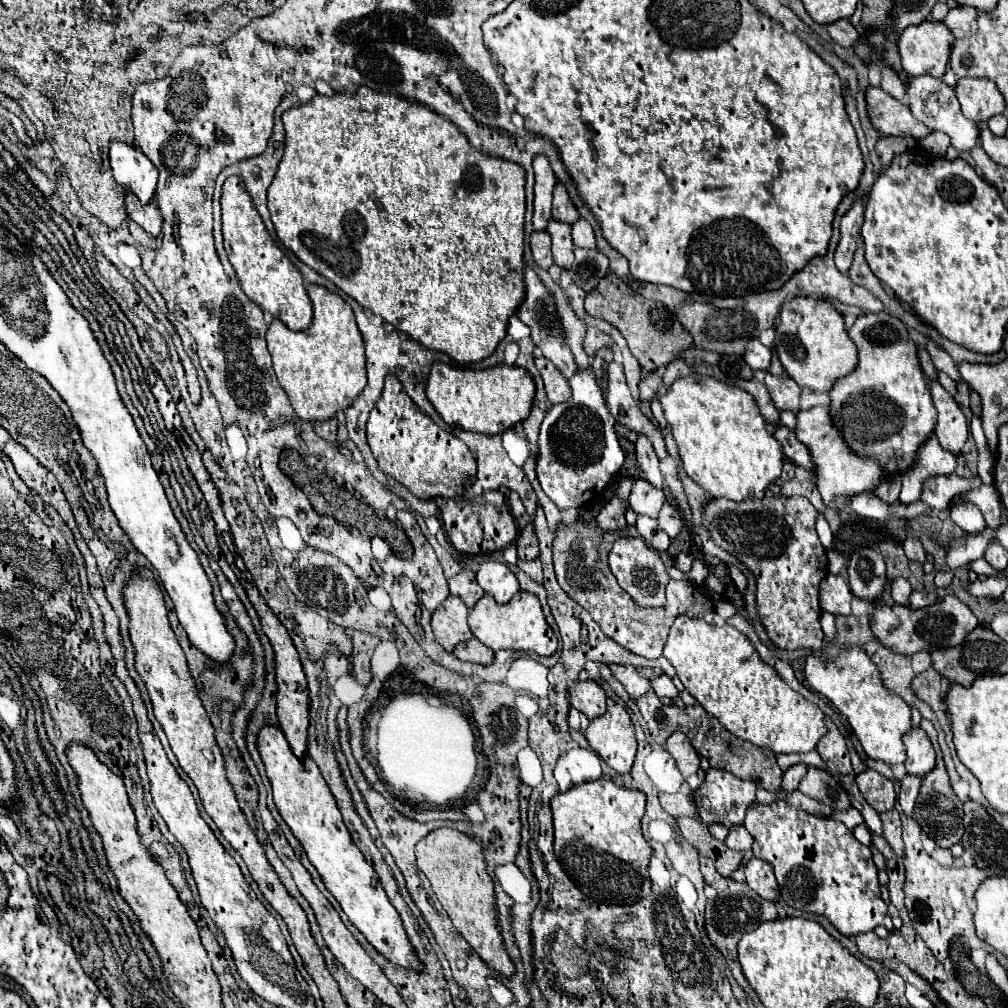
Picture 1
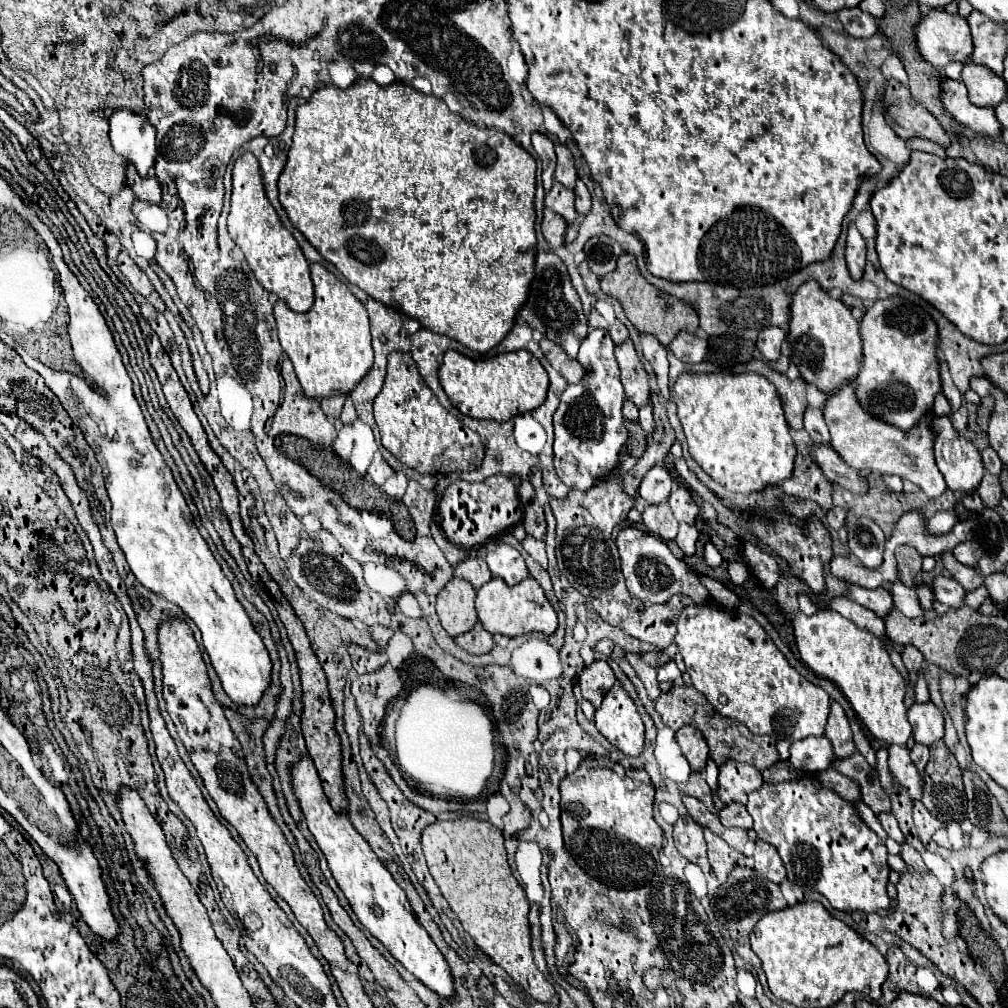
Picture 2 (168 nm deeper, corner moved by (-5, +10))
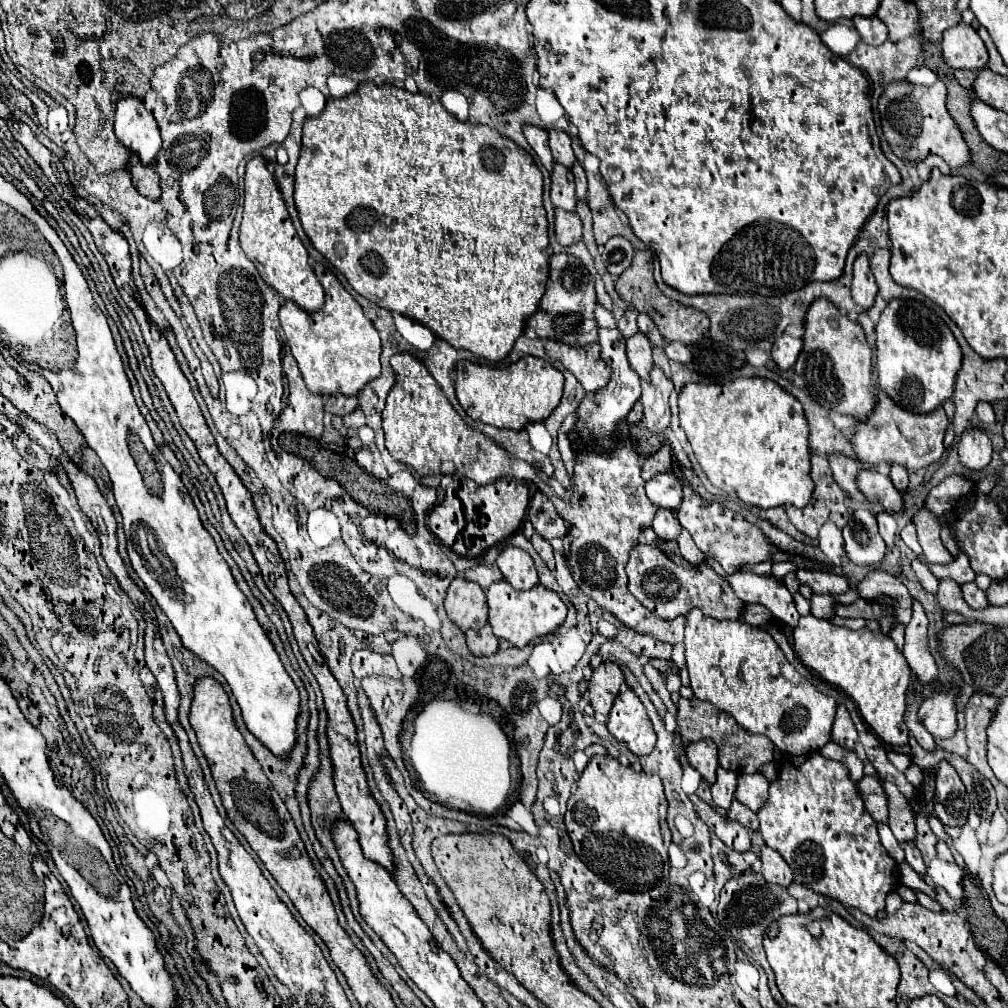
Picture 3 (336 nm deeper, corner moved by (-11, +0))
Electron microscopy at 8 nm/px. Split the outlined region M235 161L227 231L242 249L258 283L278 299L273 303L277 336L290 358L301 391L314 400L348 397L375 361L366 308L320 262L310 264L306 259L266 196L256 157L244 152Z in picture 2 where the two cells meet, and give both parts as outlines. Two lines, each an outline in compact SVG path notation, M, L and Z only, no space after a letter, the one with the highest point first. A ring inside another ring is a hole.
M244 152L235 161L227 231L232 241L242 249L256 280L268 291L268 294L274 294L278 300L284 301L293 313L308 312L315 301L310 263L293 234L285 229L270 204L262 185L261 171L256 157Z
M312 262L309 268L315 301L308 312L293 313L282 300L273 303L278 340L286 356L290 358L306 398L321 400L337 396L348 397L375 361L369 315L347 285L320 262Z

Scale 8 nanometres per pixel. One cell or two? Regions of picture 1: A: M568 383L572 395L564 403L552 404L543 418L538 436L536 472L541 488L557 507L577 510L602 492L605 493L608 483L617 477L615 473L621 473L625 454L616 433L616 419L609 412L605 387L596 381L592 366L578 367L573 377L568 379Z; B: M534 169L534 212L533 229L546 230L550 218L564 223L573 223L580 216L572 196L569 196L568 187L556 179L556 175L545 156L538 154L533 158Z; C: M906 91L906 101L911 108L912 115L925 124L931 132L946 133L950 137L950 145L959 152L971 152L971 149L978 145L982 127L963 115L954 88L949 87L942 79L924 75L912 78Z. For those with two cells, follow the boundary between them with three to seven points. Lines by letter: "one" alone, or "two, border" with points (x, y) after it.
A: one
B: two, border (557, 179), (552, 188), (552, 217)
C: one

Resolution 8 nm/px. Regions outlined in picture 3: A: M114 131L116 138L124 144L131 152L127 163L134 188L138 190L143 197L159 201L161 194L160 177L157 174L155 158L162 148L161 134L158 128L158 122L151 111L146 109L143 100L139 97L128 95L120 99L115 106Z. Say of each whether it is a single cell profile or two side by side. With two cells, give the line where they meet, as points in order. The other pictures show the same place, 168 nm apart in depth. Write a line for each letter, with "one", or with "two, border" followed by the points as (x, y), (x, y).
A: two, border (131, 151), (145, 165), (153, 163)

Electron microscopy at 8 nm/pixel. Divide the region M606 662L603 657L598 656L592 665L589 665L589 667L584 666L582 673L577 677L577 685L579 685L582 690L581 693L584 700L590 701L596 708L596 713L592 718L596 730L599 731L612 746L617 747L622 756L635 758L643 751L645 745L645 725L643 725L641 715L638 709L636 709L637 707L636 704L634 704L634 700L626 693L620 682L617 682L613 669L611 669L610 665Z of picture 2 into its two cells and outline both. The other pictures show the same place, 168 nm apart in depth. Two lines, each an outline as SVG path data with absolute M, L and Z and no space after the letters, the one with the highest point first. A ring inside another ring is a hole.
M598 656L592 665L584 666L577 677L582 697L590 701L595 708L600 707L603 697L617 683L613 669L606 662L603 657Z
M620 682L603 697L592 720L596 730L620 751L622 756L638 757L645 745L645 725L634 700Z

